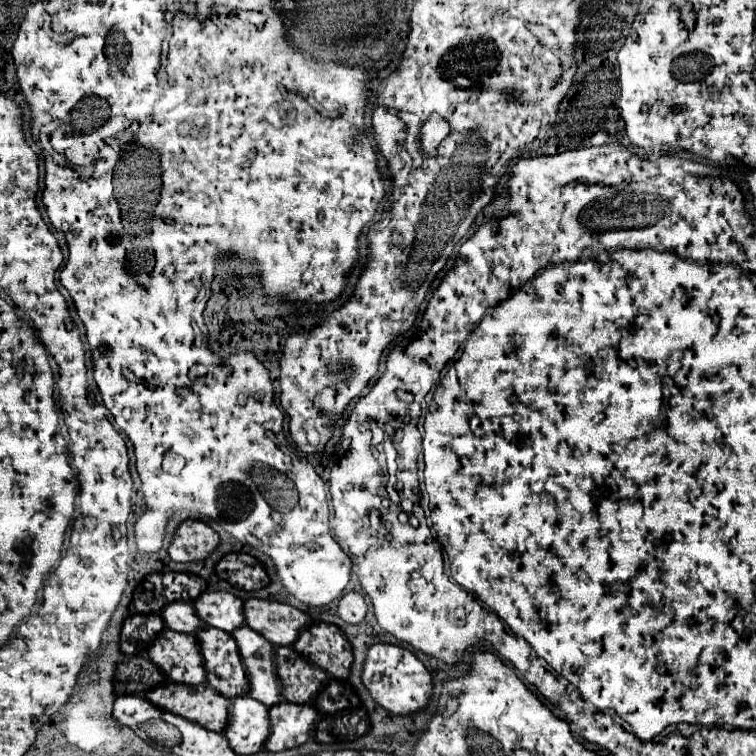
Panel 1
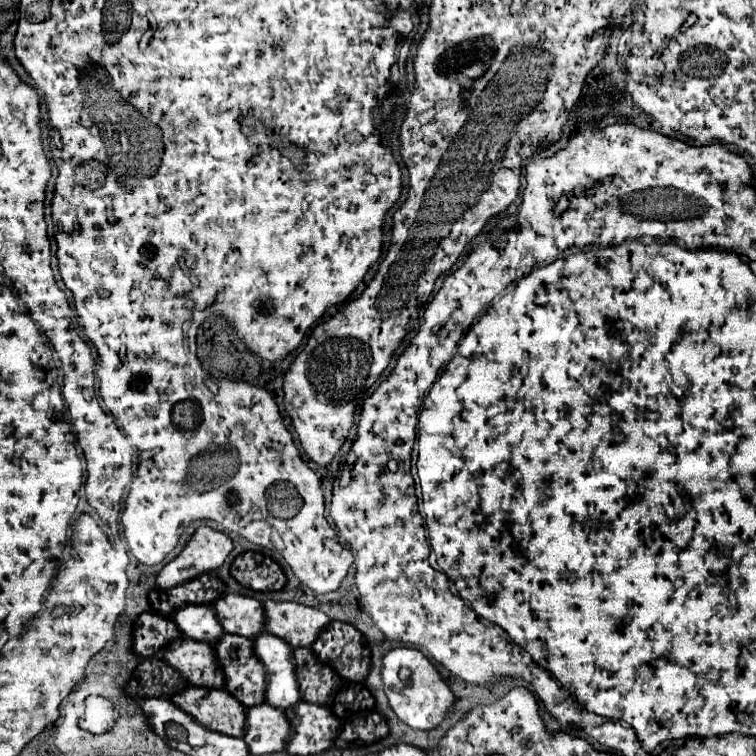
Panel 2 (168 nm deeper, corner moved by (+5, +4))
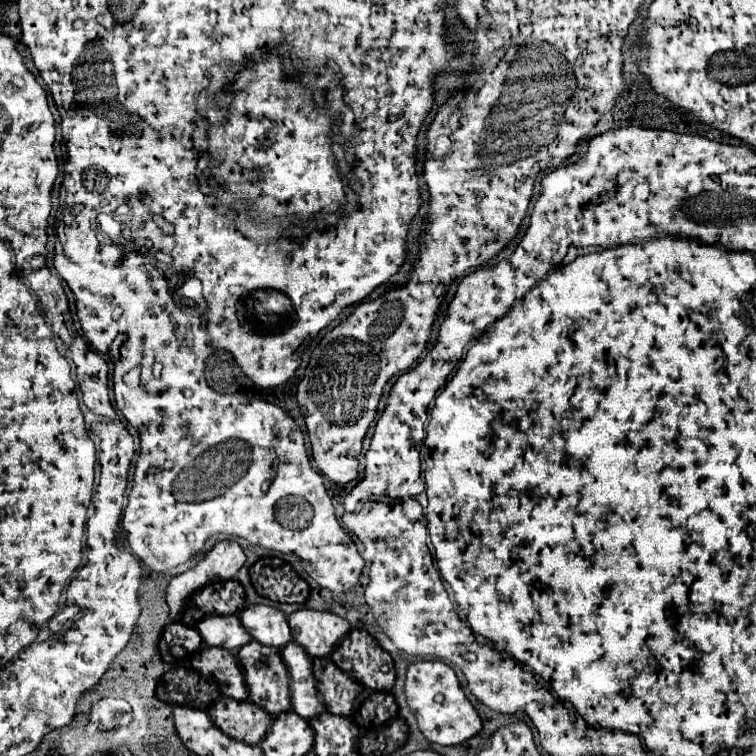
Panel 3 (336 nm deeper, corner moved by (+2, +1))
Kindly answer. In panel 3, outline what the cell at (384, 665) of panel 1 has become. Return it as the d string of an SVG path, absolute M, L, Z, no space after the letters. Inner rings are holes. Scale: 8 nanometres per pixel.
M418 660L412 662L406 670L406 682L404 682L404 694L406 694L406 704L410 712L416 716L420 732L436 744L450 746L450 744L462 744L474 734L480 732L480 718L462 692L458 678L454 670L440 662L440 660Z

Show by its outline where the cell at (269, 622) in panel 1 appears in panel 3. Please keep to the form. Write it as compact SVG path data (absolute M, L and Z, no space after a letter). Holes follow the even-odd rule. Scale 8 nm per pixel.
M310 608L292 612L288 616L288 624L292 640L316 658L330 656L332 648L336 648L352 628L348 620L332 612L318 612Z

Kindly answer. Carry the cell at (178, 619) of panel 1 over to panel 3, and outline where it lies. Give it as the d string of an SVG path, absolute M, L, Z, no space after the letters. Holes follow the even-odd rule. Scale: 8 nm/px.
M212 614L202 618L196 624L196 630L200 632L206 646L238 650L242 648L242 644L250 642L250 636L242 632L242 624L238 624L238 616Z

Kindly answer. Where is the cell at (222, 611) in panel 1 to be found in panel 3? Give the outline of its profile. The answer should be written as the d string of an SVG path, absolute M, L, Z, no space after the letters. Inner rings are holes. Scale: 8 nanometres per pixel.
M246 604L240 612L240 622L246 632L264 646L282 648L282 644L288 644L292 640L284 614L272 606Z

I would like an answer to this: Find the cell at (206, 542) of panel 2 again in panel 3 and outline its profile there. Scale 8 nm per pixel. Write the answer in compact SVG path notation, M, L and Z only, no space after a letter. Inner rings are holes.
M220 540L206 556L190 570L174 576L166 588L166 602L170 606L170 618L176 620L182 612L182 604L202 586L214 580L230 580L244 564L246 556L238 542Z

